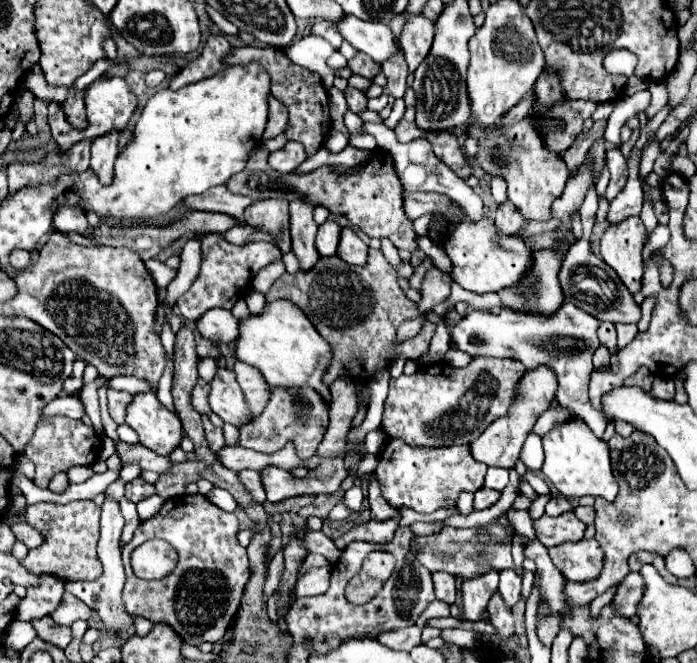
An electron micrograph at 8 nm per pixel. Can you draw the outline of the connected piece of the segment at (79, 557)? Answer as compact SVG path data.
M77 500L65 506L41 502L27 506L25 522L43 534L43 544L35 550L29 550L27 558L21 564L35 574L51 574L61 580L95 580L101 576L103 566L97 556L99 542L99 514L101 508L93 500Z

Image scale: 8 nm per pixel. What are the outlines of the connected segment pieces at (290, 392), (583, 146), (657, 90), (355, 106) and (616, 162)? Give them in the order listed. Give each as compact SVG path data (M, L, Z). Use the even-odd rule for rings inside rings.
M269 388L269 402L261 416L257 416L253 422L245 424L239 430L239 446L251 448L263 454L273 454L281 448L285 448L287 442L293 442L297 456L313 456L317 450L317 444L321 442L325 430L329 424L327 416L327 402L321 398L319 392L313 388Z
M589 134L577 136L577 140L573 142L573 146L563 154L563 160L565 160L569 172L573 172L585 160L587 148L591 148L591 144L593 144L593 136L589 136Z
M652 80L648 84L648 90L651 92L651 104L647 110L647 116L655 116L655 112L659 112L668 101L668 91L666 81Z
M347 88L345 90L345 98L347 98L347 104L349 104L349 110L355 112L355 114L361 114L367 110L367 98L365 98L365 92L357 90L357 88Z
M607 150L607 168L611 174L611 180L609 180L605 198L611 202L623 190L623 184L627 182L627 160L623 158L619 150Z

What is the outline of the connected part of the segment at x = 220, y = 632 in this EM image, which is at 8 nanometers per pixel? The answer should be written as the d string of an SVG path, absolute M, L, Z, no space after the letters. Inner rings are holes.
M201 494L169 498L159 514L145 520L133 540L123 546L123 566L127 582L123 588L125 610L129 614L145 616L151 622L169 622L173 630L187 644L219 642L223 640L233 616L239 608L245 582L249 578L247 548L237 542L239 520L234 513L219 510L211 500ZM161 538L169 542L177 552L177 564L161 580L141 580L131 568L131 552L145 540Z

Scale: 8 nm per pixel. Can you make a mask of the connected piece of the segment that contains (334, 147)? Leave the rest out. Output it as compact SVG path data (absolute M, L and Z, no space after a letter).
M331 130L331 134L329 134L329 138L325 140L325 148L329 150L329 152L333 152L333 154L339 153L341 150L345 148L348 144L348 139L345 135L337 130Z

